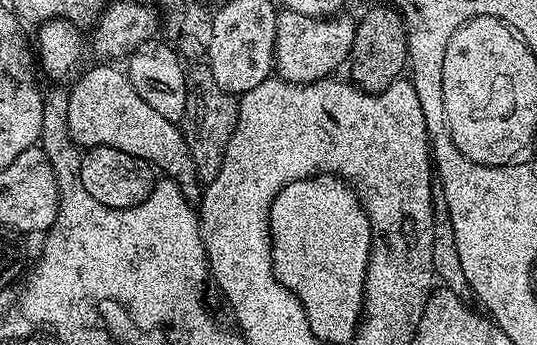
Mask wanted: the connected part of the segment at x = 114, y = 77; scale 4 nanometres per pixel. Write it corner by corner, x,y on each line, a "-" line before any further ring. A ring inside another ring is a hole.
100,62
97,68
90,69
68,96
68,132
73,142
81,144
84,150
110,146
114,150
134,154
152,165
153,169
173,176
185,197
199,197
202,188
196,179
194,162
183,131
173,121
162,118
154,106
149,106
121,69
119,72
108,64
111,63

